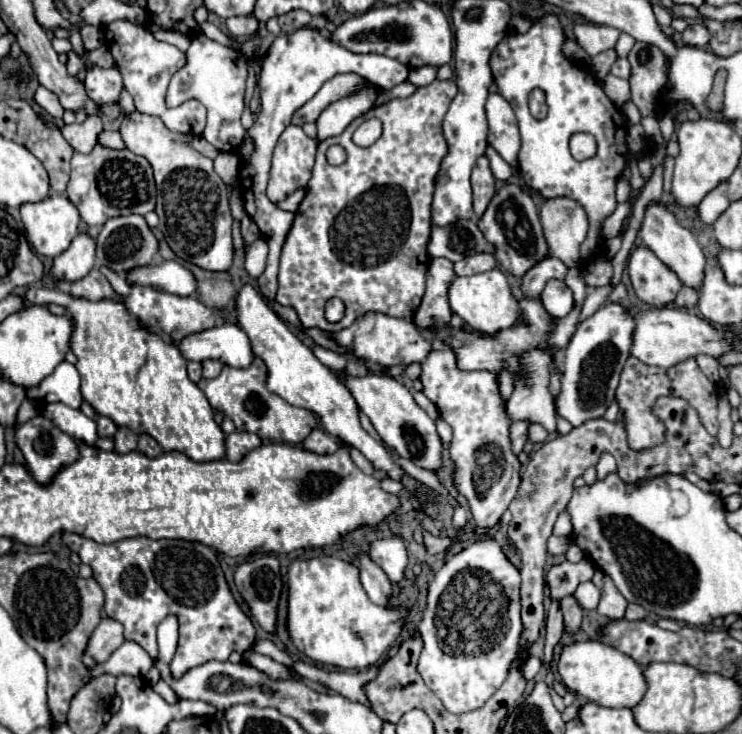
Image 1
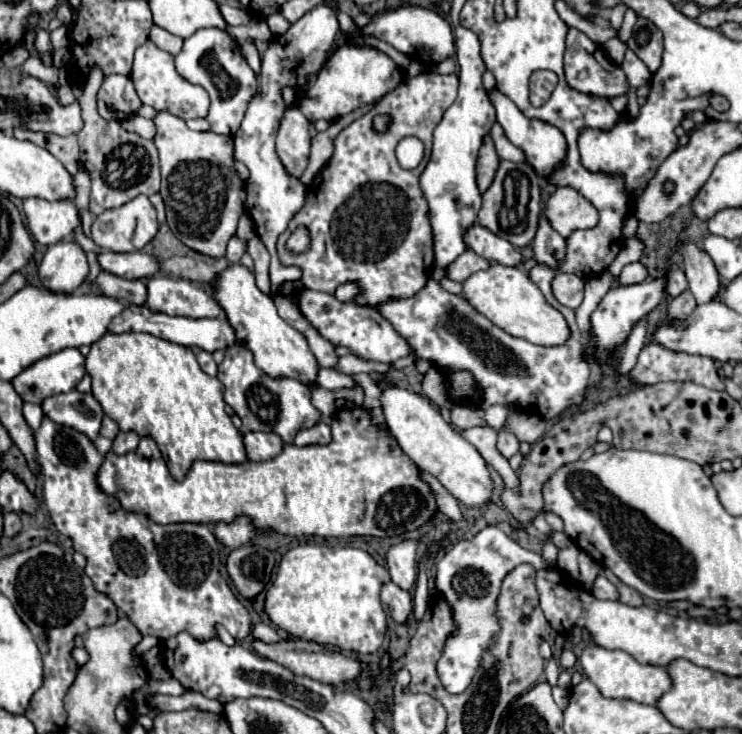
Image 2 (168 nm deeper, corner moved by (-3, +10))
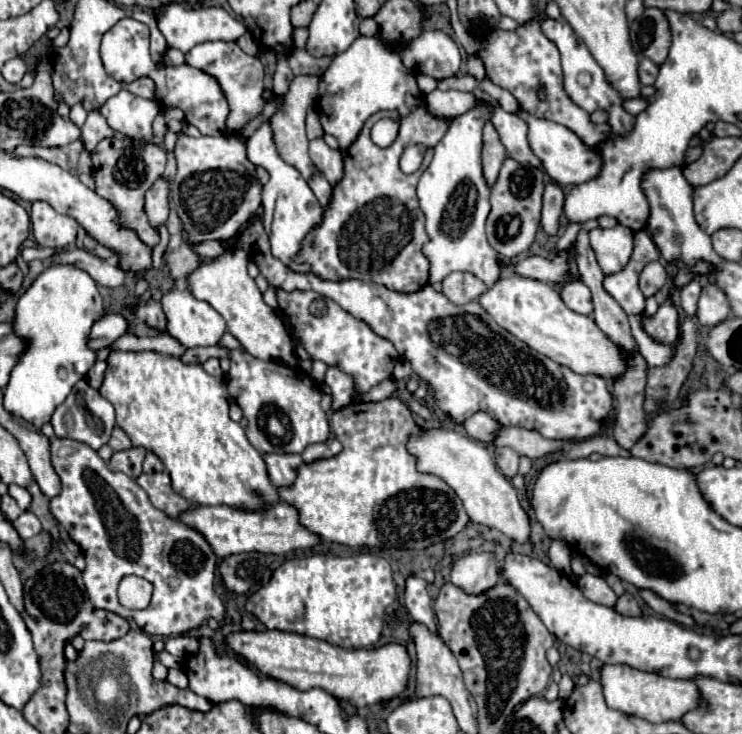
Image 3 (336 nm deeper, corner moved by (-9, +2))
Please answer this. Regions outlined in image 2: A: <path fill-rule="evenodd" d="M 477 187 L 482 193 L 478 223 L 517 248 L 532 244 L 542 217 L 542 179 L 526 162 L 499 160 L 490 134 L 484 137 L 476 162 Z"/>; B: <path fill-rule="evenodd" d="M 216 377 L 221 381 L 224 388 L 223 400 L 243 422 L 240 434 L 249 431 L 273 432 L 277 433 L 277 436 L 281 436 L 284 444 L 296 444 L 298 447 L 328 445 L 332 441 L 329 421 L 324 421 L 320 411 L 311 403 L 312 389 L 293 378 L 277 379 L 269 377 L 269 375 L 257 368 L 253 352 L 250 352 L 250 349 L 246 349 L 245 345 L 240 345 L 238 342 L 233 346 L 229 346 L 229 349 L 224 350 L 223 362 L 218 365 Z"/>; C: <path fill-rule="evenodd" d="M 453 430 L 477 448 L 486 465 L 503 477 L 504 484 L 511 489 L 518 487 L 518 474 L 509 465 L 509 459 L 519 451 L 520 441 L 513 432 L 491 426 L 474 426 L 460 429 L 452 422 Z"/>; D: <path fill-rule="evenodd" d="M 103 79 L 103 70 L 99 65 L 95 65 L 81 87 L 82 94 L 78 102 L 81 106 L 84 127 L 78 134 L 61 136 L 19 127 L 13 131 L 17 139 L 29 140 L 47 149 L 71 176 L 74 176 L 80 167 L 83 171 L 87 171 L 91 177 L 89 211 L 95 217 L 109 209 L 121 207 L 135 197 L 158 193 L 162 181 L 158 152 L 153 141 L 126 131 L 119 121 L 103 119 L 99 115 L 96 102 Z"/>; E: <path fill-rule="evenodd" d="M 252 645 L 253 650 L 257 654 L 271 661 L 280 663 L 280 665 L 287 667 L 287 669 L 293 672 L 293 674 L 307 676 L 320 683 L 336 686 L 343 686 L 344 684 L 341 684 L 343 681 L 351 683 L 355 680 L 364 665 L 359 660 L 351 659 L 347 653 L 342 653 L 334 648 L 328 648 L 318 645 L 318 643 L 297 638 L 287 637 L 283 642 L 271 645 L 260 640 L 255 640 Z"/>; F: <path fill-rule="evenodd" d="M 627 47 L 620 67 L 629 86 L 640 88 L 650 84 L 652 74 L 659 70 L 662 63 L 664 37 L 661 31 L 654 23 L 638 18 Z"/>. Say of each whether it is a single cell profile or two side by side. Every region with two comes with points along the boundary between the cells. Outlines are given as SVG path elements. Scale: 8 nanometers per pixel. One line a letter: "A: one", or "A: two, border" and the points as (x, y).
A: two, border (500, 160), (496, 173), (482, 194)
B: two, border (322, 419), (319, 419), (311, 426), (302, 428), (294, 436), (294, 443)
C: two, border (498, 430), (495, 448), (508, 460)
D: two, border (78, 134), (77, 145), (79, 148), (80, 166)
E: one
F: two, border (628, 48), (640, 60), (652, 73)

